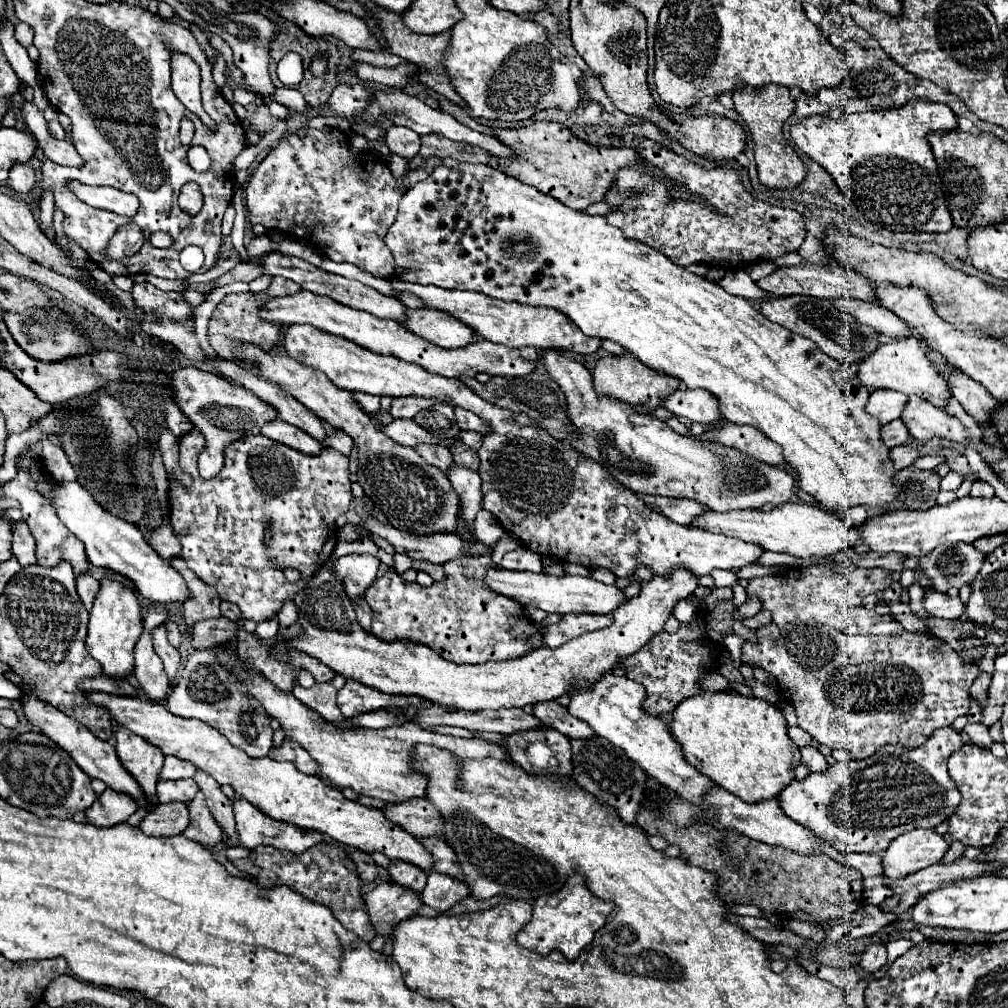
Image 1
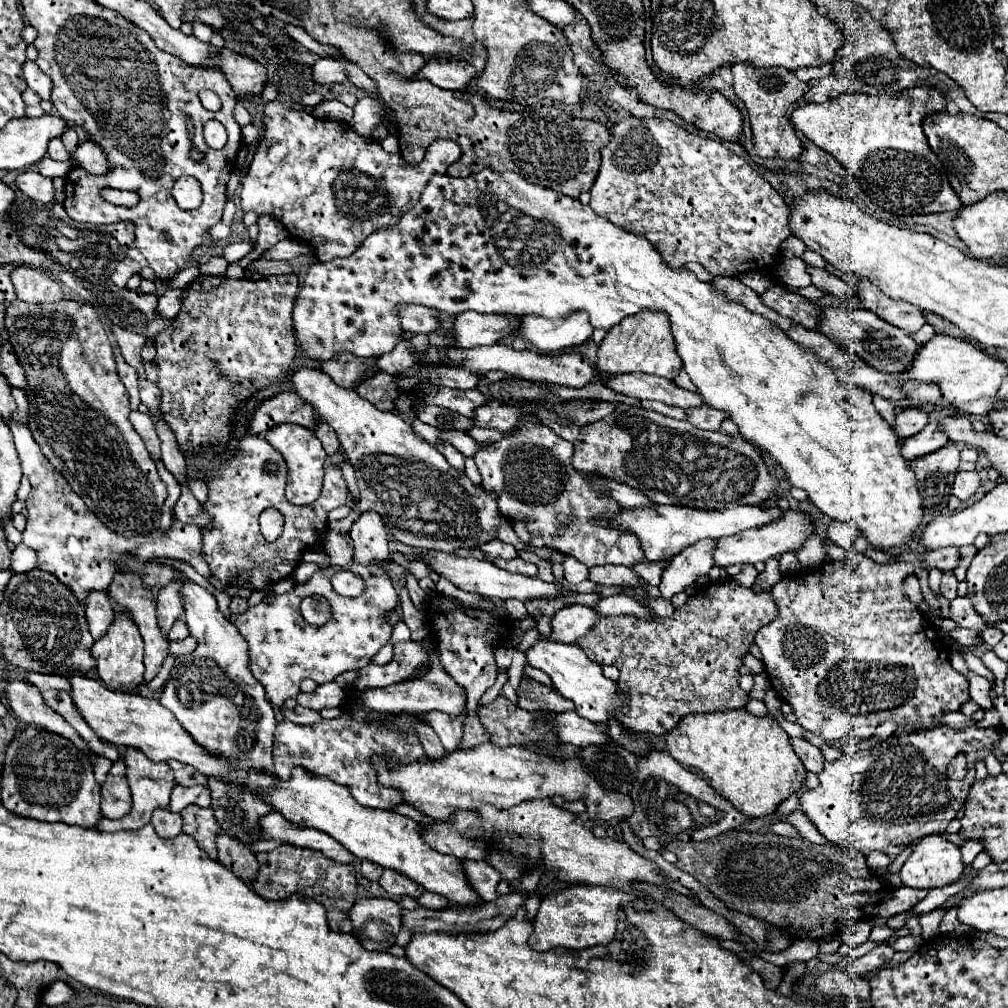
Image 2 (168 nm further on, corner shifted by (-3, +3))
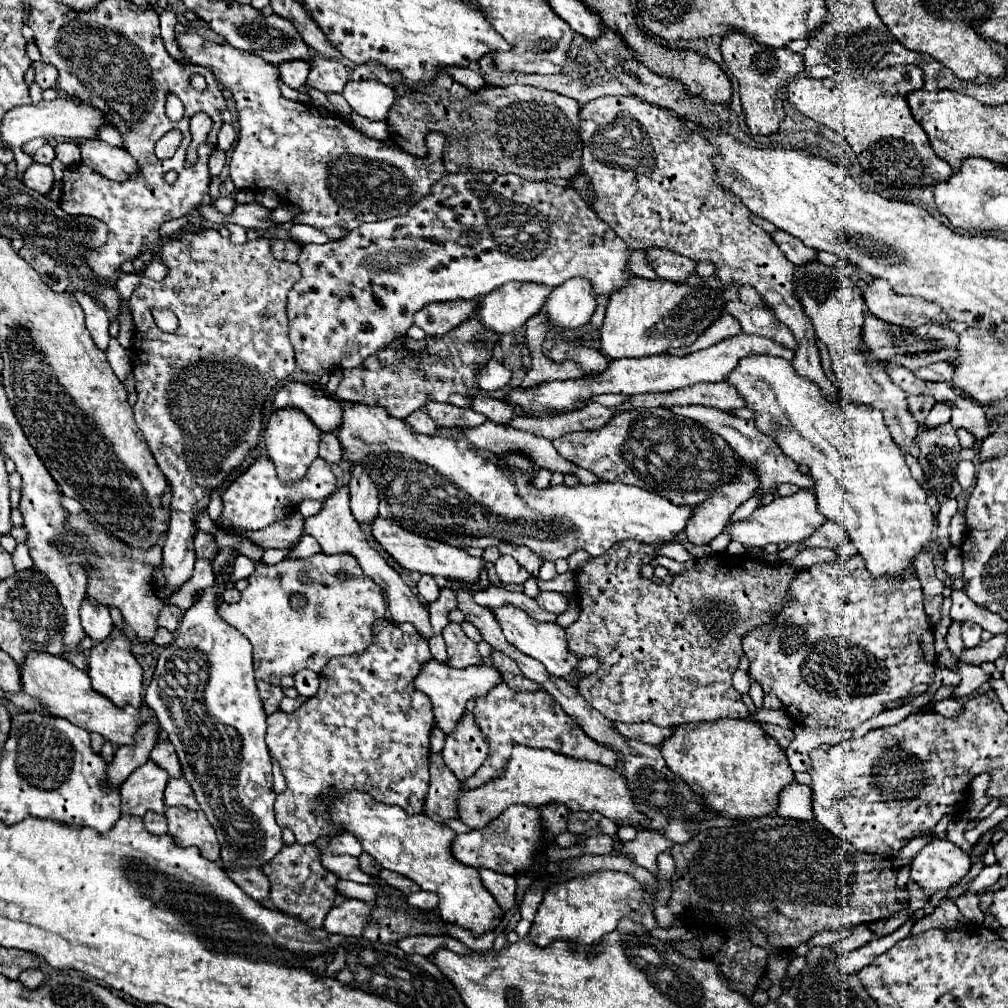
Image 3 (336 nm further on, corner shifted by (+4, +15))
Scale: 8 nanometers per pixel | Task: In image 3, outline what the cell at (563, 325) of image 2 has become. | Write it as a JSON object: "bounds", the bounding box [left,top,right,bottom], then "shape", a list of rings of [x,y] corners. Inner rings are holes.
{"bounds":[540,278,596,330],"shape":[[[574,278],[562,284],[562,288],[554,288],[540,312],[548,316],[552,328],[570,330],[588,324],[594,308],[596,300],[590,294],[590,282]]]}

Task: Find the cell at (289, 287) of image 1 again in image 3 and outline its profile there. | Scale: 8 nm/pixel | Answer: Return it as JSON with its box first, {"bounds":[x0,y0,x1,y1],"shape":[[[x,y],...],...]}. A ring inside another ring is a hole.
{"bounds":[130,228,300,596],"shape":[[[214,228],[198,234],[182,234],[178,240],[164,242],[162,260],[170,268],[168,276],[162,282],[142,278],[130,296],[132,320],[136,324],[136,340],[132,340],[130,356],[138,394],[138,402],[132,408],[134,418],[174,492],[162,558],[166,584],[160,590],[170,596],[192,576],[196,562],[192,546],[196,532],[194,518],[208,506],[208,492],[218,488],[248,450],[256,446],[262,426],[262,404],[278,388],[278,382],[296,368],[294,348],[288,340],[286,294],[300,278],[300,268],[294,262],[276,260],[270,254],[268,238],[232,246]],[[150,308],[172,310],[178,316],[178,330],[172,334],[160,330]]]}

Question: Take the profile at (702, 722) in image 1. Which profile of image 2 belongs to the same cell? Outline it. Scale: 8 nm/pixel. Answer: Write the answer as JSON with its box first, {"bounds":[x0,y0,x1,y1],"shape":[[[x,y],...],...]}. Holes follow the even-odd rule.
{"bounds":[667,712,807,818],"shape":[[[713,712],[709,716],[685,716],[673,732],[667,734],[667,752],[689,772],[703,778],[713,790],[717,790],[725,800],[729,800],[741,814],[749,818],[763,818],[773,814],[779,804],[793,792],[801,790],[807,770],[793,748],[789,748],[789,736],[771,718],[757,718],[745,712]]]}

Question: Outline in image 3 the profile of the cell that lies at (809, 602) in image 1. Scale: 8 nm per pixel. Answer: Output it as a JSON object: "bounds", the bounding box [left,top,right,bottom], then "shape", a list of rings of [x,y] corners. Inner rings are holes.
{"bounds":[744,554,936,730],"shape":[[[854,554],[836,562],[824,562],[824,564],[814,564],[808,570],[800,570],[798,574],[794,574],[794,578],[788,584],[788,594],[790,600],[784,604],[784,608],[764,626],[758,626],[754,630],[750,630],[744,640],[744,654],[750,658],[750,670],[748,674],[760,682],[762,690],[766,694],[776,694],[782,704],[784,710],[788,712],[788,716],[792,718],[794,724],[802,724],[802,726],[810,726],[810,728],[840,728],[840,730],[854,730],[860,724],[864,724],[866,720],[878,716],[884,710],[886,702],[892,700],[900,700],[906,698],[908,692],[916,686],[916,684],[932,684],[934,682],[934,672],[936,672],[936,652],[934,652],[934,630],[932,624],[924,612],[922,606],[922,588],[920,588],[920,580],[914,574],[914,568],[910,568],[910,572],[906,572],[906,576],[902,576],[902,580],[890,580],[890,576],[882,576],[882,580],[870,576],[864,560]],[[878,590],[888,590],[888,600],[894,600],[902,596],[902,616],[896,616],[896,606],[884,606],[884,604],[876,604],[876,596],[880,596]]]}

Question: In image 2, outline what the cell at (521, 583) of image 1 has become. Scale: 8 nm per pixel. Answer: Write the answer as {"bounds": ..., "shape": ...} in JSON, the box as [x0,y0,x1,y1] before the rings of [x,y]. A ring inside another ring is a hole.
{"bounds":[419,552,567,600],"shape":[[[421,552],[419,560],[427,564],[427,568],[443,578],[447,578],[451,584],[455,584],[457,588],[465,590],[465,592],[475,592],[487,598],[517,598],[517,600],[531,600],[531,598],[555,598],[563,592],[567,592],[565,588],[559,588],[555,584],[547,584],[539,578],[529,578],[529,576],[521,576],[521,574],[509,574],[507,570],[497,568],[493,562],[483,562],[483,560],[475,560],[475,558],[461,558],[461,556],[453,556],[447,552]]]}

